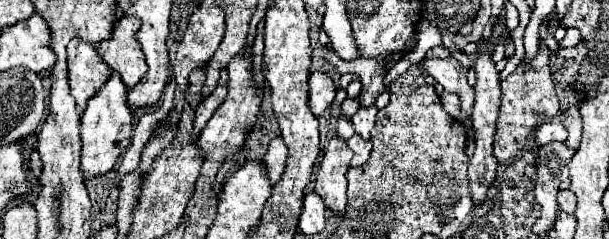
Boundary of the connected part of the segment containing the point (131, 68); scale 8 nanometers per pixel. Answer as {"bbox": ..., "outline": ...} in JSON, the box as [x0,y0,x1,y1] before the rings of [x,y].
{"bbox":[97,16,147,87],"outline":[[[123,16],[115,23],[113,37],[97,45],[101,59],[121,75],[127,87],[135,87],[147,73],[141,45],[135,39],[135,31],[140,28],[140,24],[140,19],[135,16]]]}

